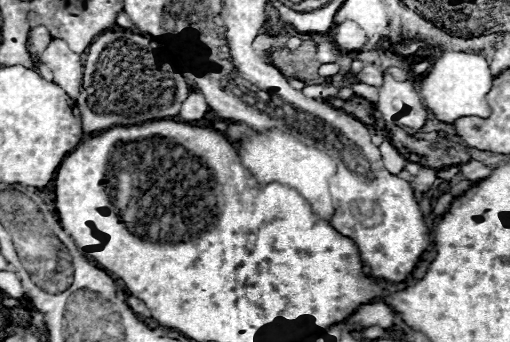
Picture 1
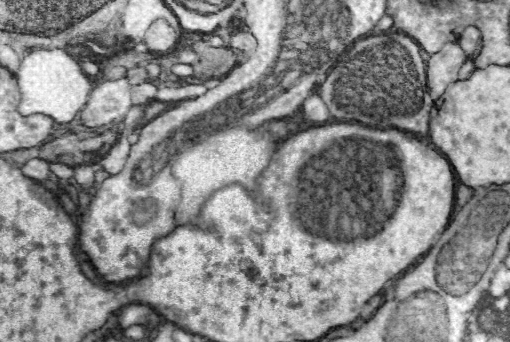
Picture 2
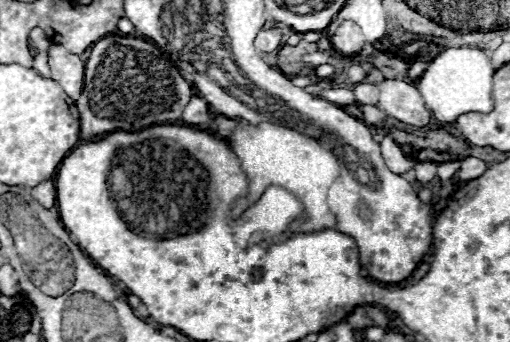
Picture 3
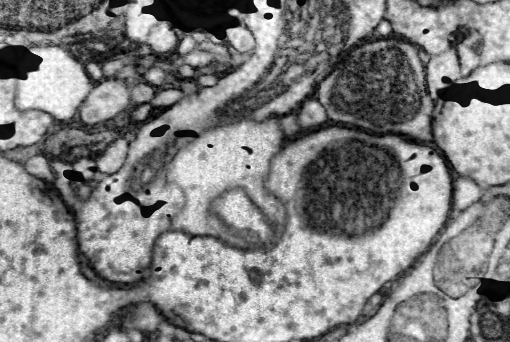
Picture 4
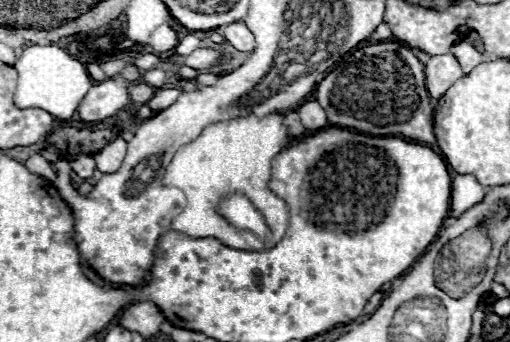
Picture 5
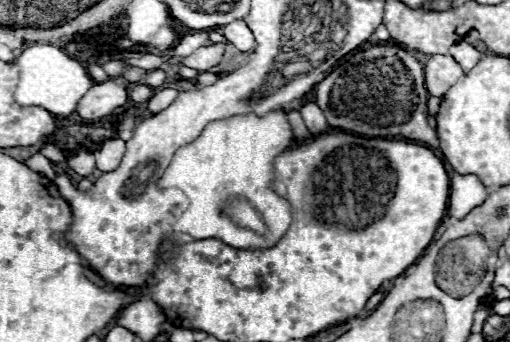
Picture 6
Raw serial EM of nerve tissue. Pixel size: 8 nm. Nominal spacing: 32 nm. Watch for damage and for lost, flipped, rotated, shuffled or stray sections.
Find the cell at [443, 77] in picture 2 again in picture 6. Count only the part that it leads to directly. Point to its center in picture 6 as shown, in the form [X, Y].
[442, 72]

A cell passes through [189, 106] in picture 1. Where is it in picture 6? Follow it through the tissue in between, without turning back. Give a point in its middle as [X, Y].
[314, 120]

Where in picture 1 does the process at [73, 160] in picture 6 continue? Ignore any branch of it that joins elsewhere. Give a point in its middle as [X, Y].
[422, 182]

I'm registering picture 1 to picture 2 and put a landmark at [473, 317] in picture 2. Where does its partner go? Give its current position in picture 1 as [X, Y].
[36, 317]

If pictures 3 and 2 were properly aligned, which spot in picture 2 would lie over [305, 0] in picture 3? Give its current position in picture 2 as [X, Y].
[204, 0]

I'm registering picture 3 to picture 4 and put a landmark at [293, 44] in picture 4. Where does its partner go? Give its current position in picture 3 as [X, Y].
[216, 44]

